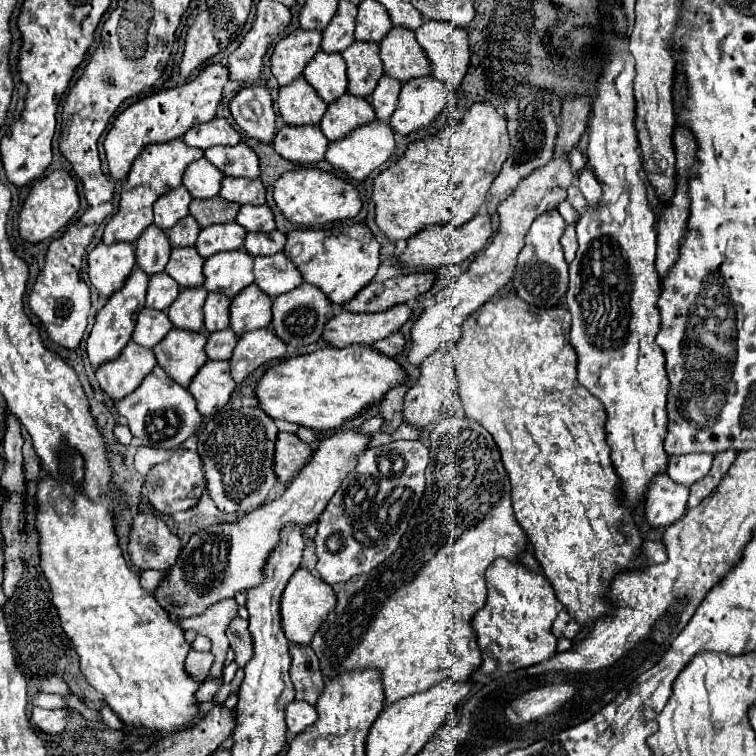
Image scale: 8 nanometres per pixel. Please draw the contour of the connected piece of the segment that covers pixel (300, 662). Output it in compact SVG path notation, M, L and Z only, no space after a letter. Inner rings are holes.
M291 646L291 660L289 674L295 686L295 700L303 700L315 706L325 688L315 652L311 646Z

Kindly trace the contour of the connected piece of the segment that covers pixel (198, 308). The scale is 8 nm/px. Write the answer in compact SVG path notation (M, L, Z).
M197 286L195 290L181 290L173 306L167 310L173 326L183 330L201 330L203 328L203 304L207 290Z

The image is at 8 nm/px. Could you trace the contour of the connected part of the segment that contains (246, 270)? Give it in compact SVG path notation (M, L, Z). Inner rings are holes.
M245 250L213 254L203 264L205 288L235 298L245 286L253 284L253 256Z

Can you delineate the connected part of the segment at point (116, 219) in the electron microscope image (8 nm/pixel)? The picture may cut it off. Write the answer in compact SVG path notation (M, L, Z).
M175 138L171 142L163 142L163 144L149 144L141 150L141 154L135 158L131 172L123 184L121 190L121 202L119 202L119 212L109 220L109 224L105 226L105 234L103 234L103 242L105 244L113 244L113 242L135 242L141 232L153 222L153 204L155 200L177 188L181 184L183 172L185 168L193 162L203 158L203 150L201 148L189 148L181 138Z

